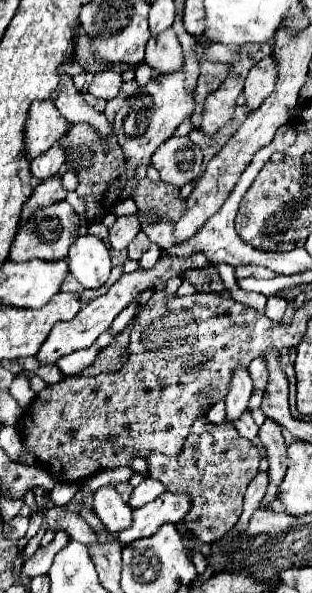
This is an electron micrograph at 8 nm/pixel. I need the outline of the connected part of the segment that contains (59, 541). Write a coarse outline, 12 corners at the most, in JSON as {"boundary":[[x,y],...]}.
{"boundary":[[58,531],[54,541],[22,565],[26,577],[46,575],[56,553],[70,539]]}

